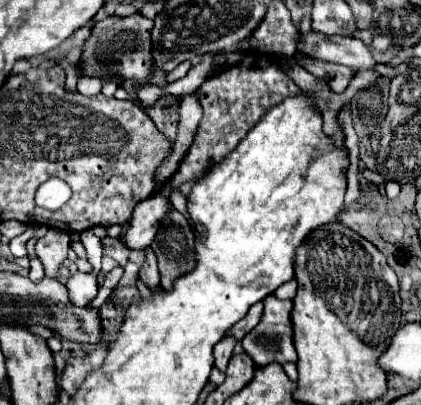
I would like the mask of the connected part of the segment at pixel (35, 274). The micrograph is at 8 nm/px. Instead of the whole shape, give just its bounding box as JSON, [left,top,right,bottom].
[27,240,44,282]

